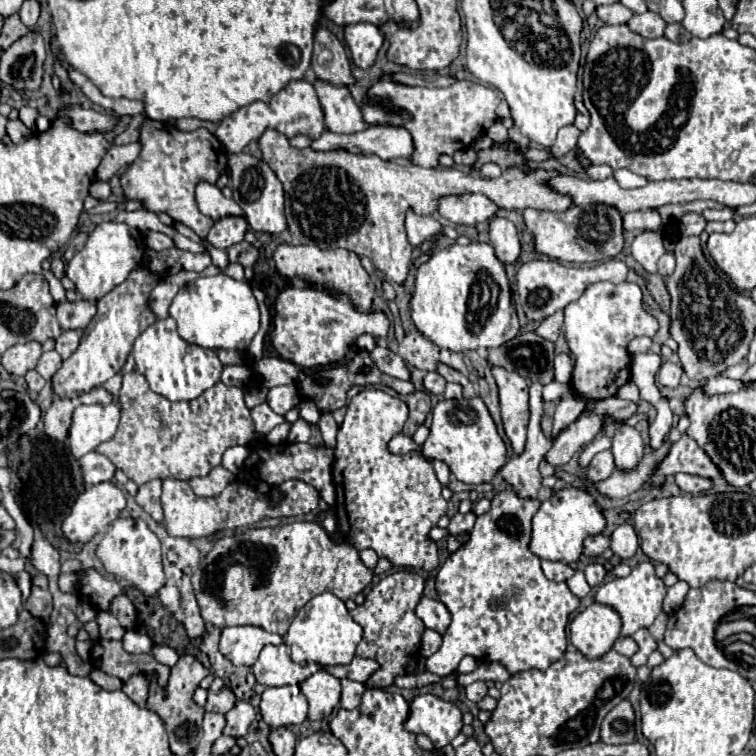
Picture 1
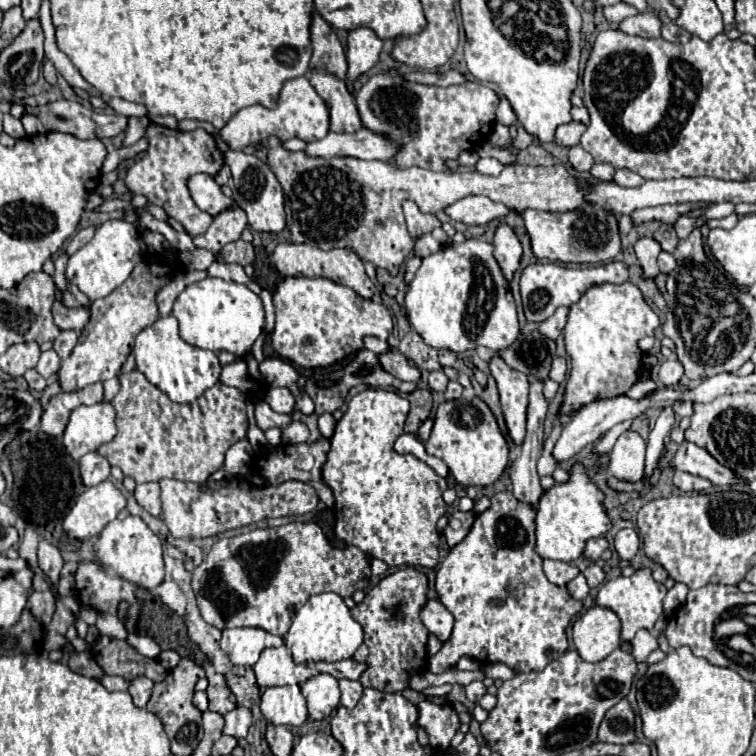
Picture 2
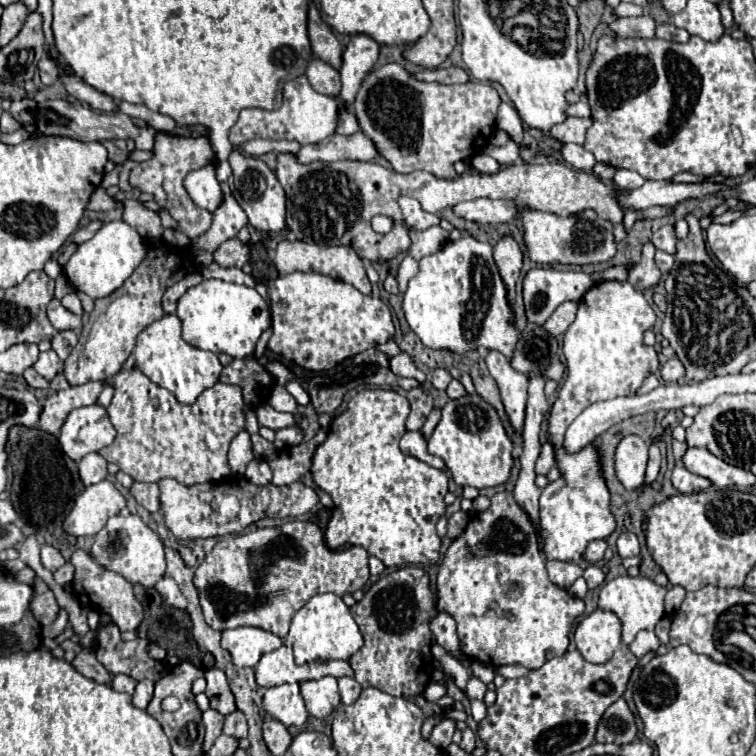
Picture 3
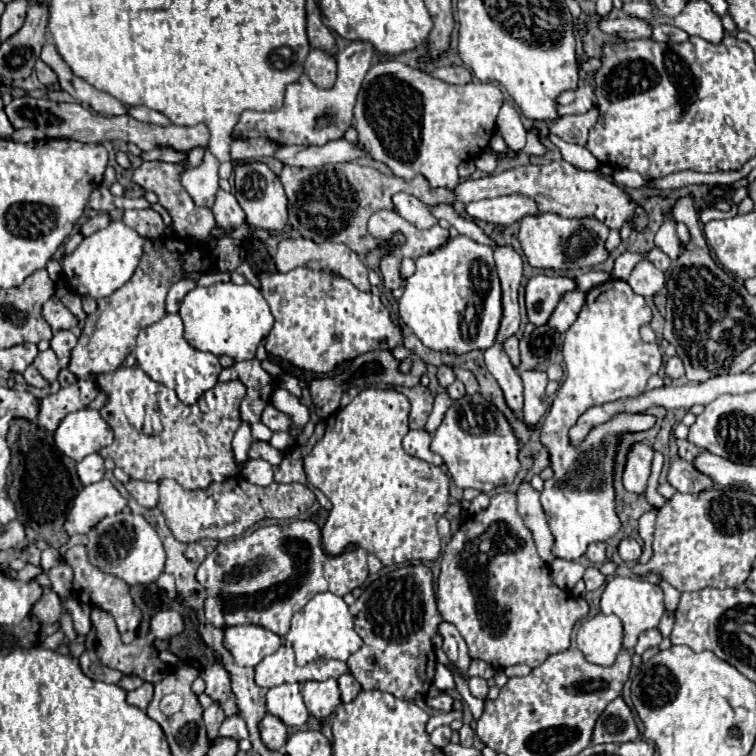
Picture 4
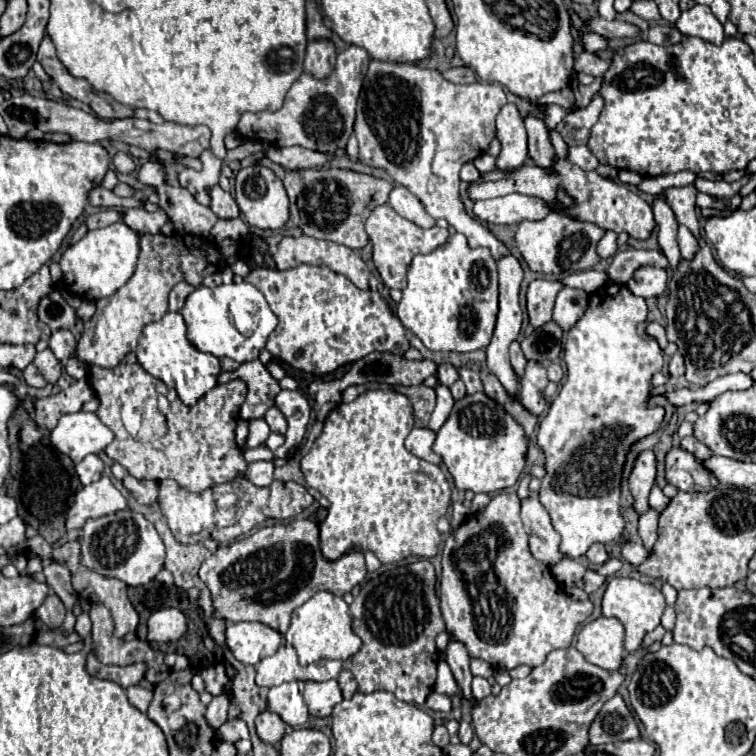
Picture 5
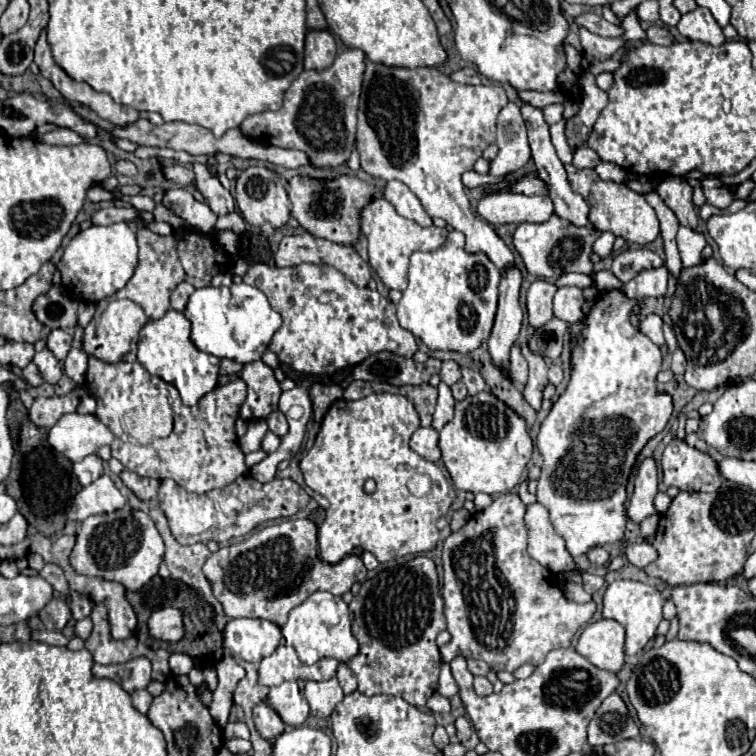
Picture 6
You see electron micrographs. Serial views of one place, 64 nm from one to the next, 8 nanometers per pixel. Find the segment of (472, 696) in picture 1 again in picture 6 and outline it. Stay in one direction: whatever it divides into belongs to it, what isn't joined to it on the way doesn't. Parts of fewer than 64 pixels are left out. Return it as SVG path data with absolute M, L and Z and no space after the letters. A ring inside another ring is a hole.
M474 676L474 692L476 692L478 696L488 696L488 694L492 694L492 684L490 684L490 680L484 678L484 676Z

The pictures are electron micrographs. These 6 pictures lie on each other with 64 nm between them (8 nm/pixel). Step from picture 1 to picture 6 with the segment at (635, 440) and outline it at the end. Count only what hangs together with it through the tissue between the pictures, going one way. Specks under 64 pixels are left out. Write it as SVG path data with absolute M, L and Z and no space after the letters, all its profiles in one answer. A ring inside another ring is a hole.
M644 458L638 466L638 472L634 478L634 494L628 506L628 516L634 522L642 522L646 516L656 512L654 508L656 492L658 492L658 476L656 476L654 458Z

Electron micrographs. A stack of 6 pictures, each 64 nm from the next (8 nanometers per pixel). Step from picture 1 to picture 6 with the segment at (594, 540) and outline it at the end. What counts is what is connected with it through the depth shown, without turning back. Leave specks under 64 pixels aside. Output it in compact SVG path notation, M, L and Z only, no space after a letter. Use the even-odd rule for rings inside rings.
M596 546L596 548L592 548L592 550L588 552L588 560L590 560L590 564L594 564L594 566L604 566L604 564L608 564L610 556L608 556L608 552L606 552L602 546Z

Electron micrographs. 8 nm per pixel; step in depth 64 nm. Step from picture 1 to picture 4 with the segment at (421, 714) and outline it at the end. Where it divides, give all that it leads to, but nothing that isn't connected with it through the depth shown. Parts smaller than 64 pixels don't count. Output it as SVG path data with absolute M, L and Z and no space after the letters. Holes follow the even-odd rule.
M440 726L440 728L436 728L436 730L430 734L430 740L432 740L434 746L444 748L444 746L450 742L450 736L452 736L450 726Z

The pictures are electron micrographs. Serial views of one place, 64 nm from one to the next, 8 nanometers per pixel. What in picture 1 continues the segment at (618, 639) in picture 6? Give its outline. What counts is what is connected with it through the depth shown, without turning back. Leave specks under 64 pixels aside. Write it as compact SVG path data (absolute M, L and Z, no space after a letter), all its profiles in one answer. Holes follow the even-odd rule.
M590 604L570 622L570 642L588 658L604 656L620 638L620 614L606 604Z

